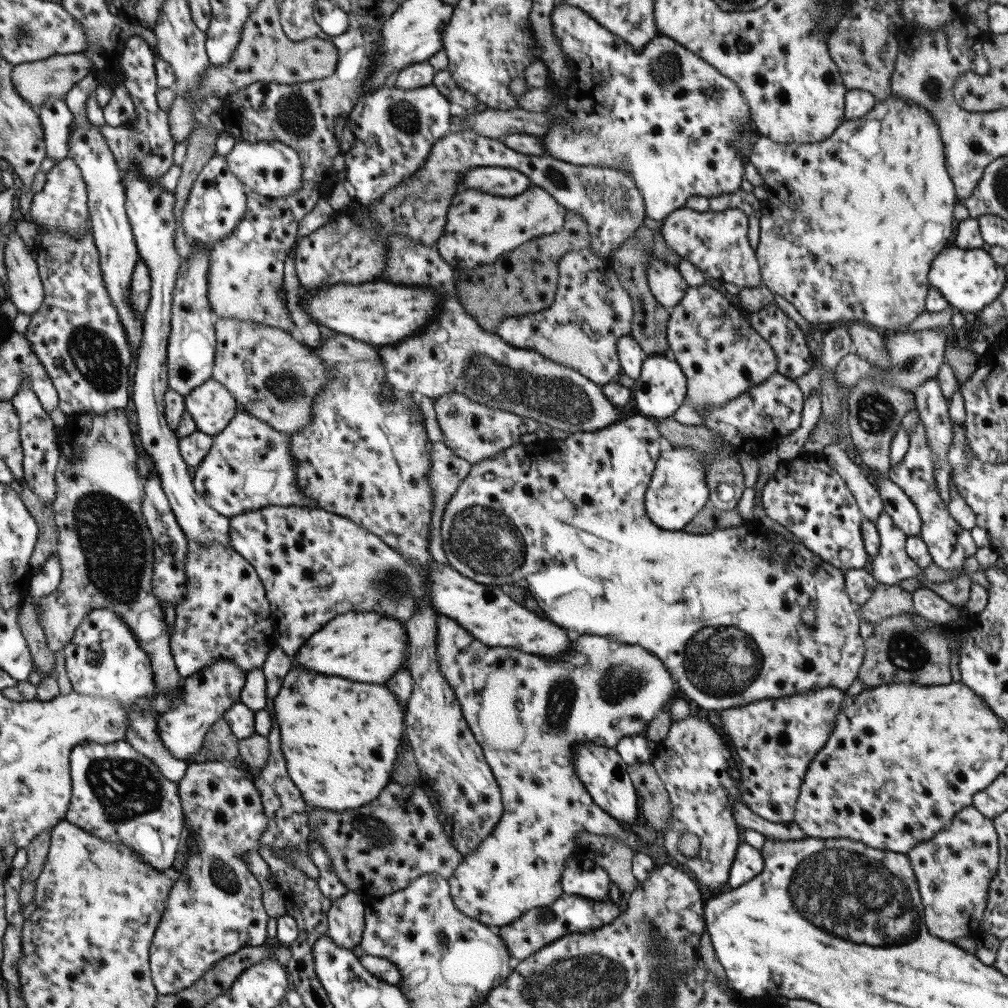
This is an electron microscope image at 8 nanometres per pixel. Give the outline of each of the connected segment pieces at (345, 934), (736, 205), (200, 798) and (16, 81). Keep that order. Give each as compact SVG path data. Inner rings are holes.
M347 891L339 899L333 900L327 911L327 930L326 934L337 946L352 950L359 945L364 924L364 906L359 895Z
M740 188L730 193L711 195L707 199L710 210L739 209L747 215L746 237L749 246L755 250L758 244L759 219L764 215L762 202L753 193L747 193Z
M192 760L177 782L177 794L183 813L183 831L187 831L187 836L183 834L183 840L188 840L192 848L186 859L186 866L171 884L163 914L157 922L148 948L151 984L159 995L169 995L187 988L224 956L245 947L262 946L268 940L265 924L269 916L261 902L263 888L245 867L240 856L247 850L256 850L267 825L261 798L251 777L231 763Z
M81 53L66 55L51 55L45 59L39 59L28 63L19 63L11 68L11 81L15 91L23 100L29 101L33 111L38 113L38 108L45 99L64 100L64 96L76 82L84 76L93 73L93 63L89 58L83 57Z

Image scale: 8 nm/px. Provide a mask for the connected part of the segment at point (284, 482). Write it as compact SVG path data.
M235 403L234 414L223 431L212 436L209 452L193 470L192 486L194 492L201 496L209 508L227 518L259 510L265 506L309 506L316 508L315 499L307 497L297 485L295 477L295 457L289 449L289 435L277 432L265 422L248 414L239 403Z

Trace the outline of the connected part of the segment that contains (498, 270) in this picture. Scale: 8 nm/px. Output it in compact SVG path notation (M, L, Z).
M566 211L559 231L516 244L513 250L499 255L493 263L459 270L454 281L459 304L477 322L478 327L496 334L501 319L546 309L554 300L559 258L569 251L578 251L587 245L587 223L579 213Z

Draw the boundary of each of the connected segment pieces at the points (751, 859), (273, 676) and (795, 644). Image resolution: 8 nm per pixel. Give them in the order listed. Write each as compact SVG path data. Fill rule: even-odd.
M741 841L740 846L737 846L735 859L730 867L727 888L738 889L739 885L761 873L762 869L763 860L760 852Z
M274 646L265 657L260 670L263 672L263 678L266 682L266 699L265 709L275 718L273 710L273 697L281 688L283 677L290 669L290 658L277 646Z
M634 415L630 418L621 419L611 426L599 428L599 430L595 430L595 432L577 432L570 434L569 437L565 437L565 439L550 439L546 443L535 443L533 446L529 444L510 446L504 451L489 456L488 459L479 460L479 462L471 464L467 476L465 476L465 479L458 485L456 492L453 492L453 495L449 497L449 501L445 503L445 509L443 509L443 515L441 515L441 548L443 548L447 565L461 573L461 576L465 576L465 578L469 578L481 584L500 585L501 587L507 584L513 584L513 586L521 586L523 590L527 588L527 591L533 596L537 606L545 613L547 620L553 625L567 630L569 633L605 635L609 636L609 638L613 637L623 643L641 645L643 649L653 653L659 661L663 662L663 665L665 665L667 671L669 671L669 675L677 682L679 690L683 692L686 698L693 700L697 706L710 714L719 710L725 710L725 708L737 708L737 706L743 706L743 704L749 704L749 702L765 700L765 698L787 698L787 696L791 696L791 694L807 692L807 690L813 690L813 688L827 688L827 686L833 686L833 688L837 688L837 690L846 691L847 688L851 686L851 682L857 679L857 672L859 672L859 666L861 666L861 662L863 662L863 652L865 652L865 649L863 649L864 639L861 638L858 632L858 616L856 615L855 607L851 604L844 590L845 570L833 568L831 564L827 564L827 562L823 562L819 556L815 556L811 550L807 550L803 544L785 540L783 536L777 535L755 520L743 522L741 525L733 528L717 529L702 535L700 533L686 533L683 530L666 531L665 529L659 528L656 524L653 524L645 514L643 497L645 497L645 490L651 479L655 462L657 462L657 458L659 458L660 451L657 438L659 438L657 427L655 427L650 419L642 415ZM811 602L815 604L816 619L815 624L809 628L807 624L803 624L799 614L801 614Z

